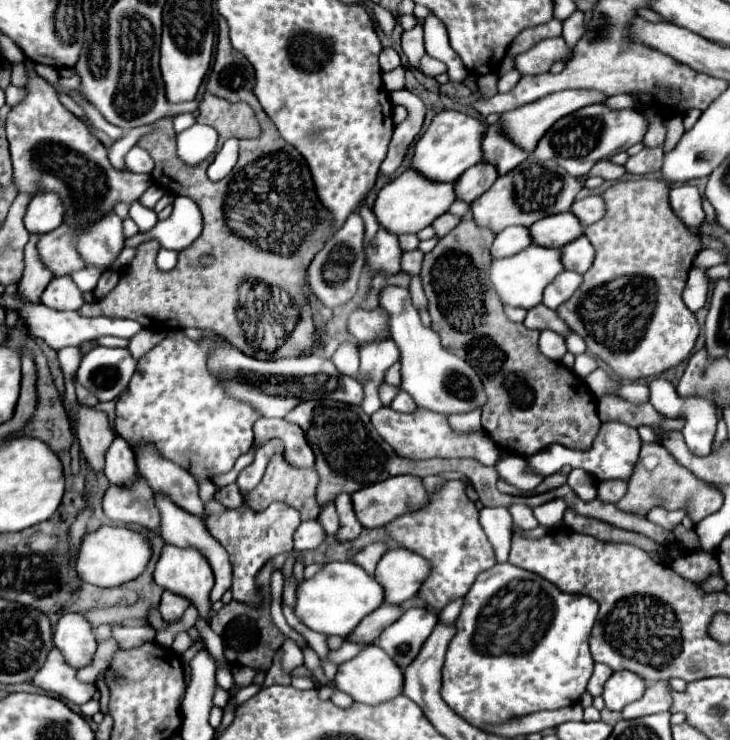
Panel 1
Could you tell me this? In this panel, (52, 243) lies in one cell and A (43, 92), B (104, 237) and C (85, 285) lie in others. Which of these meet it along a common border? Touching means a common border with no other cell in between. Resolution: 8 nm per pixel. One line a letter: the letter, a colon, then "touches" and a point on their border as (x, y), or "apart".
A: touches (69, 230)
B: touches (78, 253)
C: touches (77, 270)

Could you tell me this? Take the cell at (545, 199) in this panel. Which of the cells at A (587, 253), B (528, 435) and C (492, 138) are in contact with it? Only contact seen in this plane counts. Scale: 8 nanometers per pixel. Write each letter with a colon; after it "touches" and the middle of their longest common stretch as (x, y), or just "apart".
A: apart
B: touches (481, 226)
C: touches (514, 167)

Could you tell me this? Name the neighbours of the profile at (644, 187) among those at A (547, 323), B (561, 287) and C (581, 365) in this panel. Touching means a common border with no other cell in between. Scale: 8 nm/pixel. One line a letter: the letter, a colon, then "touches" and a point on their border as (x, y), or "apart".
A: touches (563, 320)
B: touches (572, 293)
C: touches (591, 354)

